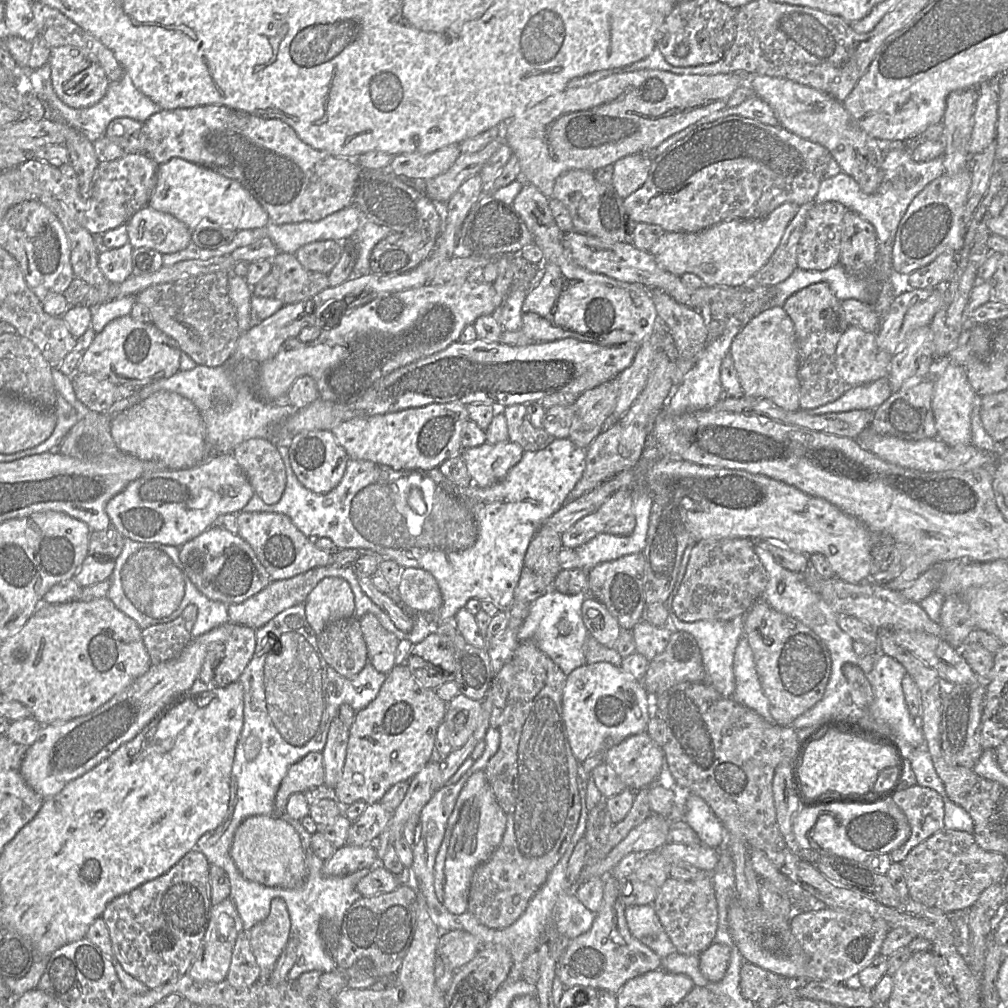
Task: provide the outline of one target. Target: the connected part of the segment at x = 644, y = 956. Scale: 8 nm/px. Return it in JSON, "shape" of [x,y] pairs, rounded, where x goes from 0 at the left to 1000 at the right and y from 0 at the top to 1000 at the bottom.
{"shape":[[[603,866],[599,870],[598,895],[591,906],[587,920],[581,926],[565,934],[554,952],[552,968],[562,980],[584,978],[593,983],[601,982],[612,987],[619,976],[632,968],[657,960],[656,950],[630,931],[622,918],[620,898],[613,881],[614,873]]]}

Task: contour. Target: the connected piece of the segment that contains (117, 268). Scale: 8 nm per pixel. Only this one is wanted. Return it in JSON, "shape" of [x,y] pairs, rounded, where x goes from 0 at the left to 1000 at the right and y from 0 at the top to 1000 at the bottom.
{"shape":[[[125,241],[119,246],[102,247],[97,262],[107,280],[118,282],[131,274],[131,244]]]}

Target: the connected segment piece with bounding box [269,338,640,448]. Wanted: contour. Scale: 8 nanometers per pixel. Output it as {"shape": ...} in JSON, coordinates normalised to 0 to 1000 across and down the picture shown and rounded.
{"shape":[[[475,335],[466,340],[449,339],[442,346],[419,355],[376,375],[352,399],[336,401],[314,395],[310,400],[296,406],[270,425],[268,437],[286,444],[290,435],[308,428],[328,428],[336,421],[352,415],[366,415],[406,405],[417,405],[426,401],[456,400],[461,403],[477,400],[489,404],[489,413],[501,404],[510,401],[534,399],[541,393],[557,390],[567,399],[582,387],[611,375],[623,365],[635,344],[632,340],[610,343],[596,343],[568,335],[543,339],[532,339],[522,343],[505,343],[483,339]]]}

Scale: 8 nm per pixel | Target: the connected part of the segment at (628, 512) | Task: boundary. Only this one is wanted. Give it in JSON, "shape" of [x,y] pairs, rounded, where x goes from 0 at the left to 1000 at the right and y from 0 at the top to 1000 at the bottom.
{"shape":[[[614,485],[591,507],[573,516],[557,531],[560,544],[572,544],[593,530],[624,532],[630,524],[627,485]]]}

